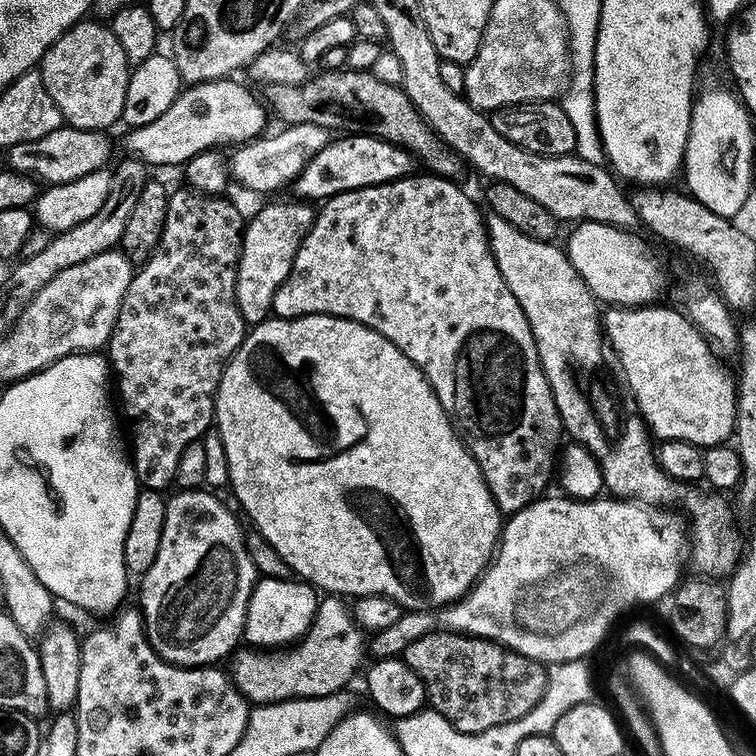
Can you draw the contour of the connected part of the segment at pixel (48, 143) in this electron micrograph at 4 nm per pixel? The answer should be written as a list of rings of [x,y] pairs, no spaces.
[[[62,126],[58,130],[50,130],[42,138],[34,138],[34,142],[18,142],[18,146],[10,146],[6,150],[7,167],[22,175],[31,176],[34,181],[45,185],[74,182],[94,170],[105,167],[112,156],[112,144],[108,141],[107,131],[78,130]]]

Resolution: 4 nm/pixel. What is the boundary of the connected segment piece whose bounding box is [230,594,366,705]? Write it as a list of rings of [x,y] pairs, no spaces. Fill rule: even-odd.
[[[335,594],[325,595],[319,601],[316,619],[309,626],[307,634],[291,646],[279,650],[241,647],[230,660],[230,675],[236,689],[253,705],[307,696],[329,696],[345,691],[352,675],[359,670],[360,663],[361,668],[365,663],[366,632],[356,623],[353,609],[344,604],[347,603]]]

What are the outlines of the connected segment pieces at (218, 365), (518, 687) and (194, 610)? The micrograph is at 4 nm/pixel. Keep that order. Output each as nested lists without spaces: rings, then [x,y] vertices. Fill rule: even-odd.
[[[183,190],[174,191],[168,196],[166,206],[165,225],[161,230],[160,241],[151,252],[151,255],[133,271],[132,281],[122,298],[121,310],[118,311],[117,322],[113,328],[112,336],[106,345],[106,359],[111,371],[120,379],[120,400],[124,403],[124,416],[128,419],[128,428],[132,431],[132,444],[130,440],[130,459],[132,469],[136,471],[136,483],[141,489],[163,493],[164,488],[172,488],[176,483],[176,471],[178,470],[178,458],[186,446],[197,443],[204,433],[213,427],[216,414],[216,391],[220,385],[220,379],[230,357],[236,353],[238,346],[244,341],[246,325],[242,314],[238,310],[236,301],[236,271],[240,261],[242,250],[242,238],[246,216],[243,216],[230,201],[224,200],[223,195],[201,196],[199,192]]]
[[[428,632],[406,646],[402,659],[408,663],[410,670],[414,670],[414,674],[418,674],[418,678],[422,678],[424,695],[430,707],[466,734],[478,734],[482,730],[490,730],[490,726],[502,726],[530,714],[530,710],[538,706],[548,681],[548,668],[541,661],[526,658],[512,648],[495,644],[493,640],[465,636],[462,632]]]
[[[180,490],[175,494],[177,496],[171,497],[169,495],[166,500],[166,522],[164,523],[164,531],[168,534],[172,534],[172,532],[196,532],[196,544],[183,544],[182,541],[172,540],[172,538],[165,538],[164,541],[160,543],[158,558],[154,558],[154,566],[150,566],[147,575],[139,581],[139,584],[141,584],[138,607],[144,619],[144,631],[147,634],[147,640],[150,642],[152,649],[154,649],[164,661],[184,667],[207,667],[219,663],[223,656],[225,656],[225,658],[231,657],[233,653],[237,651],[244,634],[246,606],[250,602],[250,594],[252,593],[252,588],[256,585],[258,573],[254,562],[250,558],[248,548],[244,544],[245,529],[240,529],[240,524],[236,521],[235,514],[216,497],[219,495],[213,494],[208,490]]]

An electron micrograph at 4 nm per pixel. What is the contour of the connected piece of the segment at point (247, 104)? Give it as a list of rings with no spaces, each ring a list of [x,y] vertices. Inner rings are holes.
[[[225,78],[185,87],[162,118],[127,133],[129,136],[124,140],[124,148],[128,152],[125,153],[148,166],[183,166],[200,152],[219,149],[219,144],[239,146],[256,139],[265,131],[264,123],[270,119],[270,112],[258,99],[257,93],[255,96],[247,88],[249,85],[244,84],[239,84],[236,78]]]

